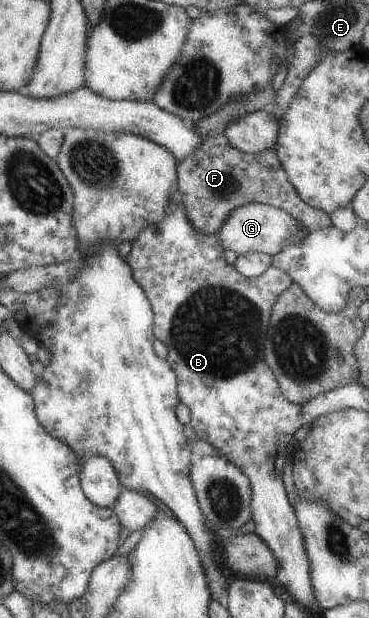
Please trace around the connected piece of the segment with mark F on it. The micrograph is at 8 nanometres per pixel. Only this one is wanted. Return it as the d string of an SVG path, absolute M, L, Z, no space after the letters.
M223 135L205 138L200 148L192 152L192 156L179 162L177 178L177 196L186 210L188 220L202 234L216 234L228 214L248 202L273 204L276 208L288 212L288 215L300 222L309 233L332 225L326 212L300 200L272 149L249 154L233 148Z

